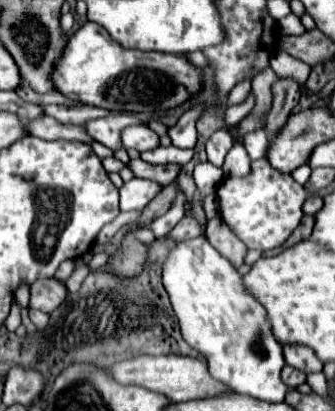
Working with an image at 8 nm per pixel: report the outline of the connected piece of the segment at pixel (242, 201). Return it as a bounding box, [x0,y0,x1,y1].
[217,157,315,249]

